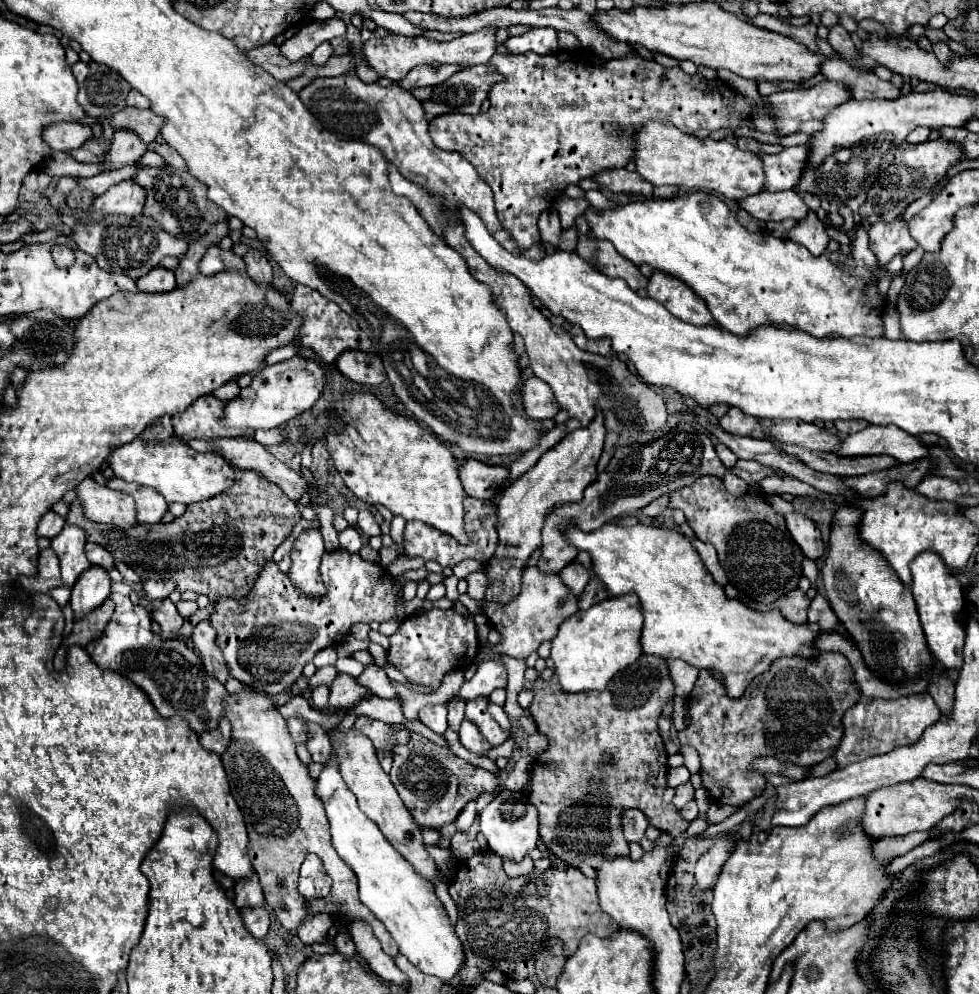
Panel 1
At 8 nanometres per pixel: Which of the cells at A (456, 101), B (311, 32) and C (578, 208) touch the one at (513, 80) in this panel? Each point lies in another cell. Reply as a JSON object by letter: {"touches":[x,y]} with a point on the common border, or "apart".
{"A":{"touches":[495,81]},"B":"apart","C":{"touches":[557,198]}}

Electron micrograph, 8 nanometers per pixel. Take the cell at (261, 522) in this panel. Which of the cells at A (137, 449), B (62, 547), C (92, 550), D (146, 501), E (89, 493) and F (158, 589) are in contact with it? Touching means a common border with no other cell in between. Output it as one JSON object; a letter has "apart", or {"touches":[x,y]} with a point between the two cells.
{"A":{"touches":[215,495]},"B":{"touches":[78,527]},"C":{"touches":[102,547]},"D":{"touches":[148,525]},"E":{"touches":[99,521]},"F":{"touches":[162,579]}}

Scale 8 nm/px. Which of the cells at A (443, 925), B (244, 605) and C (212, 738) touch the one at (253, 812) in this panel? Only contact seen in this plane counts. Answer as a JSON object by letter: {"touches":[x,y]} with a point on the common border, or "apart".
{"A":{"touches":[352,870]},"B":{"touches":[258,692]},"C":{"touches":[231,734]}}

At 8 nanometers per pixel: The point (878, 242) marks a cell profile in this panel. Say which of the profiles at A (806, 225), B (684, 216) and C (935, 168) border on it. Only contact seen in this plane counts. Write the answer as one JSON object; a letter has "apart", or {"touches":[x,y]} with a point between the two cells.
{"A":"apart","B":{"touches":[872,250]},"C":{"touches":[884,221]}}

